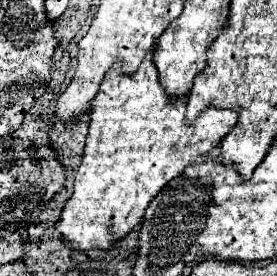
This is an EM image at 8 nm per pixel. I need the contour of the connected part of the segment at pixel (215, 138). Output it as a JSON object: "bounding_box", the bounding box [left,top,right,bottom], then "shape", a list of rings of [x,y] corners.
{"bounding_box":[55,52,239,252],"shape":[[[153,52],[147,54],[147,58],[143,60],[143,66],[139,66],[137,74],[133,74],[131,78],[127,78],[125,74],[119,74],[119,66],[115,66],[111,74],[107,74],[107,78],[101,82],[101,88],[91,104],[89,134],[87,134],[83,160],[75,176],[73,196],[65,202],[61,218],[55,224],[57,232],[63,236],[63,242],[69,248],[79,252],[85,252],[91,248],[107,250],[115,242],[125,238],[137,224],[143,222],[149,202],[167,186],[167,182],[181,176],[187,166],[207,156],[209,150],[217,146],[225,138],[225,134],[229,134],[231,114],[239,116],[237,110],[219,110],[211,106],[195,120],[195,126],[187,126],[185,102],[187,98],[175,98],[175,100],[169,98],[161,88],[157,70],[153,66]]]}

